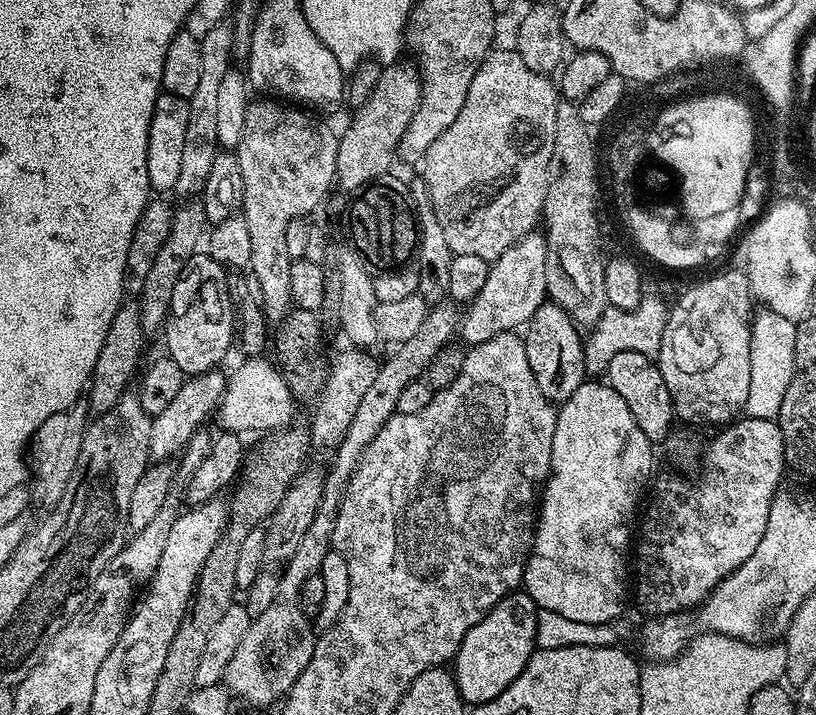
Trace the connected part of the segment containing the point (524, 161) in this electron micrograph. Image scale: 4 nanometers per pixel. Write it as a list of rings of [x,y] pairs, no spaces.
[[[511,47],[500,48],[488,53],[488,57],[482,62],[478,74],[474,74],[474,82],[470,82],[470,90],[466,94],[466,102],[462,102],[462,110],[458,110],[458,118],[450,122],[450,126],[426,150],[422,161],[422,178],[428,187],[428,197],[432,203],[432,209],[436,215],[438,226],[442,226],[442,234],[446,234],[446,242],[453,254],[478,254],[478,258],[486,261],[497,260],[504,251],[528,235],[541,223],[544,203],[546,202],[546,190],[548,189],[548,171],[550,170],[550,154],[554,154],[554,118],[558,114],[558,88],[551,84],[548,76],[538,74],[522,62],[522,58]]]

